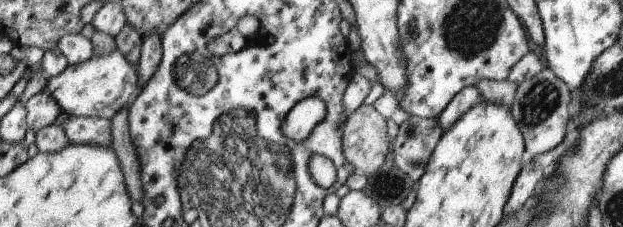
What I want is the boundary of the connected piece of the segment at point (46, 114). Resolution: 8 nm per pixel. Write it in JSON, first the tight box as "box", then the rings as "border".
{"box":[24,90,62,133],"border":[[[41,90],[24,104],[26,112],[26,125],[34,133],[41,128],[58,122],[62,118],[60,108],[53,102],[47,92]]]}

